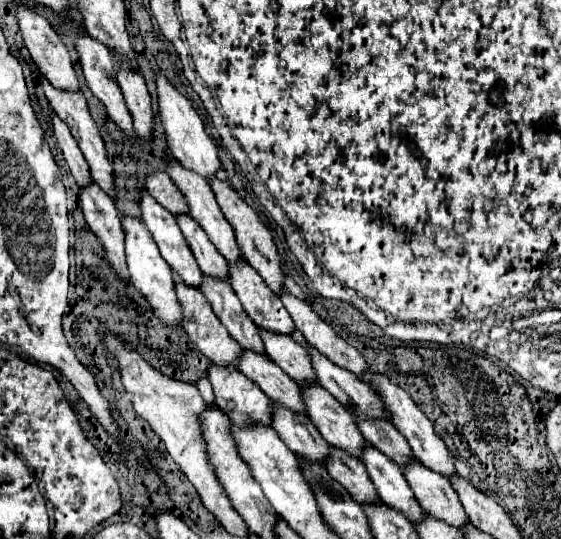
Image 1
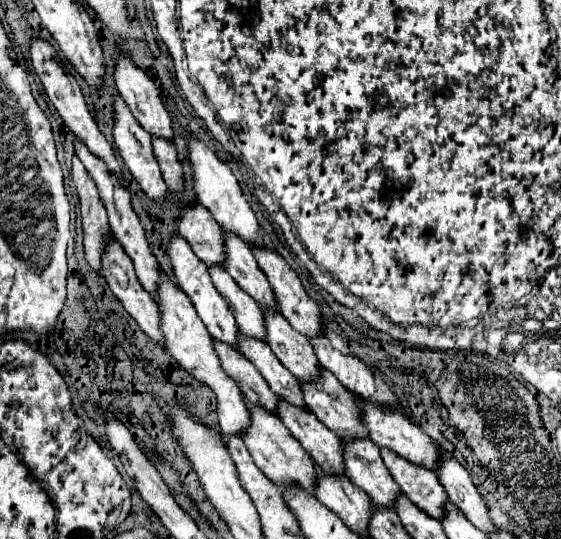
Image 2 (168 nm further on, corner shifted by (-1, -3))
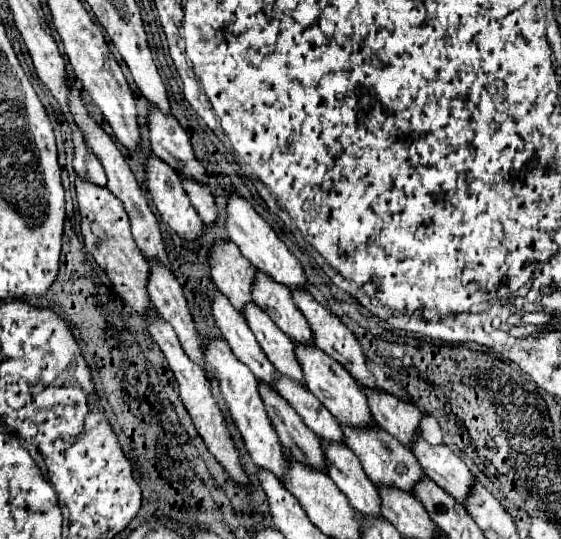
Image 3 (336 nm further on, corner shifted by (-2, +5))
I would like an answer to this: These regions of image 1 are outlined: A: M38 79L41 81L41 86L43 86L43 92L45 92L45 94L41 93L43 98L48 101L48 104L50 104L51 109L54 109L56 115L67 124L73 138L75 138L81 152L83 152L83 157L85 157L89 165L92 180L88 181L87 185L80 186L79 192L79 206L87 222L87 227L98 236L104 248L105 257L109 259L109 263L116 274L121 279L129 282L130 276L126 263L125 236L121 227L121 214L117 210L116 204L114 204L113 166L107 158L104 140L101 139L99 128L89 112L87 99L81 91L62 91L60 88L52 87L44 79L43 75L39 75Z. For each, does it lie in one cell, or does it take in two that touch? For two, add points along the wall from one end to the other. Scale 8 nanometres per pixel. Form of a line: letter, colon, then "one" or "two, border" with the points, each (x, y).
A: two, border (92, 179), (102, 189), (113, 198)

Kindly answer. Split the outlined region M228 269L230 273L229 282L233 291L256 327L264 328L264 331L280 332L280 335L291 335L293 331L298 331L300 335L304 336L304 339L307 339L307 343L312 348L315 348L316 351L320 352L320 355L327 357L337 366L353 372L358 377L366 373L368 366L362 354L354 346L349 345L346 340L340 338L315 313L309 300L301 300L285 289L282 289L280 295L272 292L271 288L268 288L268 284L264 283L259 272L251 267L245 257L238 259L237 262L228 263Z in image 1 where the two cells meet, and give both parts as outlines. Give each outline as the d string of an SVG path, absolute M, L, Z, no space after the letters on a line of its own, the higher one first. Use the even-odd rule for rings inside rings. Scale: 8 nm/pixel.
M245 257L228 263L228 269L233 291L256 327L280 332L280 335L291 335L296 331L280 295L268 288L268 284L264 283L259 272L251 267Z
M282 289L280 298L295 323L296 331L303 335L307 343L320 352L320 355L327 357L337 366L353 372L358 377L366 373L368 366L362 354L346 340L340 338L315 313L309 300L301 300L285 289Z

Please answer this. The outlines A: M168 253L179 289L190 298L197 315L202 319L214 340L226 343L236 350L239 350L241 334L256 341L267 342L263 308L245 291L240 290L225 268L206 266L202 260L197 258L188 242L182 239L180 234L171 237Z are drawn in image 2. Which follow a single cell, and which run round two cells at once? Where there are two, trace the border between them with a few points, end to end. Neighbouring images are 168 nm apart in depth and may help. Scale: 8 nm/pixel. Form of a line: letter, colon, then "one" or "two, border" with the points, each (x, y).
A: two, border (209, 267), (209, 277), (227, 304), (241, 333)

